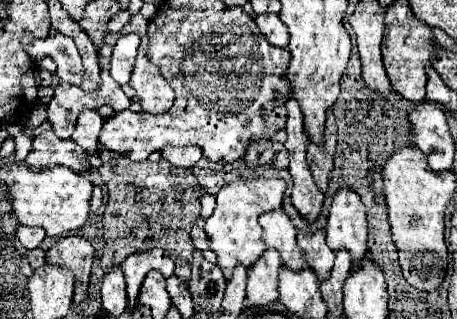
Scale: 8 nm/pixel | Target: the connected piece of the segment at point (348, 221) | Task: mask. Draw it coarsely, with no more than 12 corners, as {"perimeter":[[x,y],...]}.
{"perimeter":[[351,187],[335,191],[325,231],[353,263],[367,251],[367,209]]}

